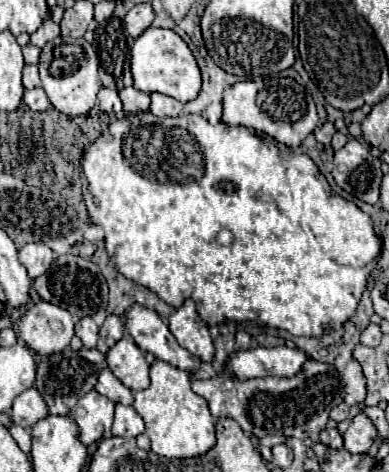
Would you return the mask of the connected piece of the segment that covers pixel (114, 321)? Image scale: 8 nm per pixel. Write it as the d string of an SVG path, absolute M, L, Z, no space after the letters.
M111 314L105 318L103 326L99 328L99 338L101 338L101 344L107 346L107 348L113 348L117 344L117 340L123 338L123 330L125 330L125 324L121 322L119 316Z

